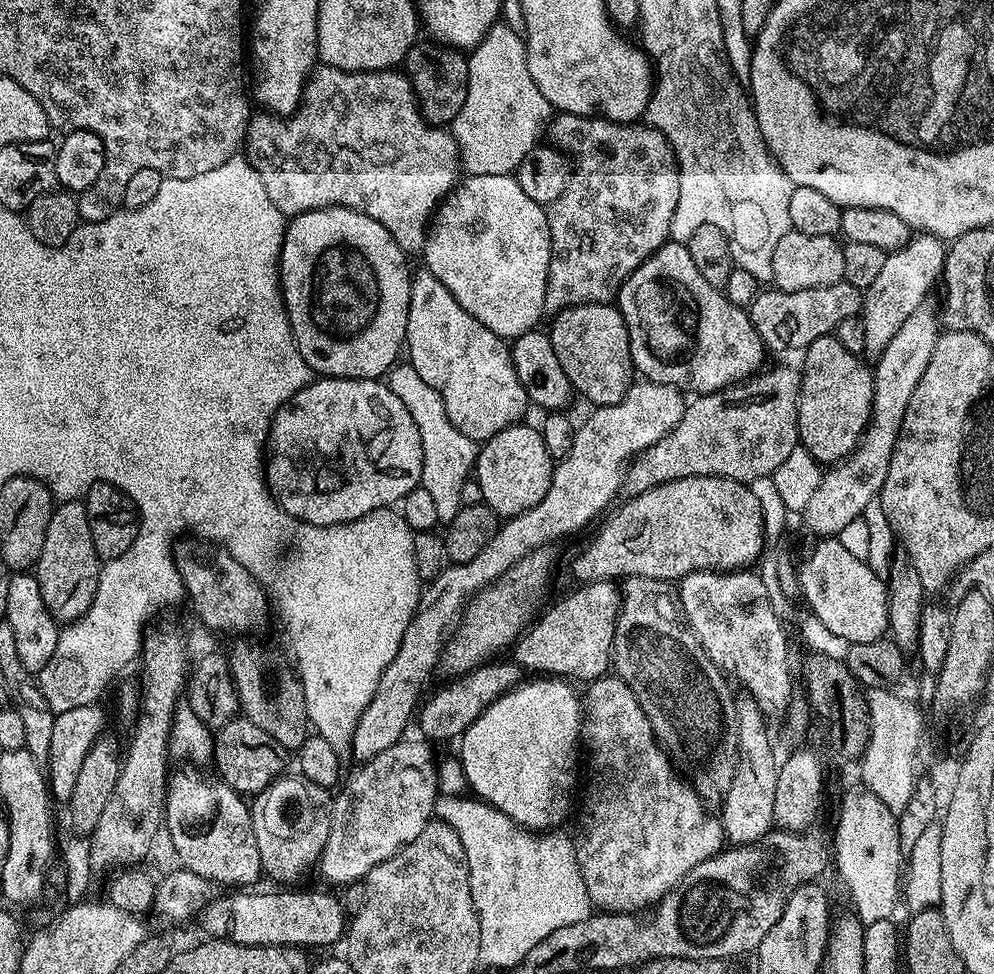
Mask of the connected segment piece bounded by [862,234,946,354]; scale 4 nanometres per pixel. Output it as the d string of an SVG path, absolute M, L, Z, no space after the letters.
M927 234L913 235L906 246L885 255L882 271L862 296L865 353L878 354L883 350L890 338L898 334L898 326L902 326L902 322L906 322L906 318L910 318L910 314L914 314L914 310L918 310L918 306L929 299L928 291L935 284L937 287L938 281L943 277L945 255L945 241Z

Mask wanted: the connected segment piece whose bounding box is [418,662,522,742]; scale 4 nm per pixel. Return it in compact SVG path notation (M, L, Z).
M489 662L472 672L465 672L462 676L449 679L449 684L441 686L437 692L429 691L426 699L418 708L418 724L420 720L419 735L425 741L452 740L464 735L471 724L490 707L500 696L505 696L517 687L522 680L522 669L515 662L500 664Z

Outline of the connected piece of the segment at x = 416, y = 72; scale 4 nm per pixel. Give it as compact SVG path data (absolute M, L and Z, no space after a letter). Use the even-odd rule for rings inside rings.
M413 43L404 59L403 71L412 82L424 119L437 126L447 125L462 110L468 89L468 56L463 51L435 43ZM436 47L436 48L435 48Z

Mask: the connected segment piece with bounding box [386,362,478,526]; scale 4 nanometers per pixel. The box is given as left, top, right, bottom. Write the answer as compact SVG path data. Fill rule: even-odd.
M410 362L397 363L387 373L386 383L388 389L398 394L406 410L410 410L414 426L418 426L418 434L422 438L420 487L432 495L437 510L441 512L440 524L446 526L462 506L462 484L470 479L476 467L477 441L466 438L466 434L462 434L462 430L450 422L442 394L438 394L434 386L429 386Z

